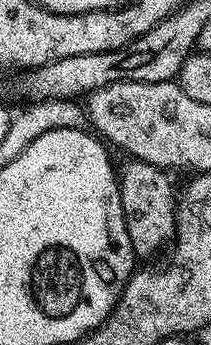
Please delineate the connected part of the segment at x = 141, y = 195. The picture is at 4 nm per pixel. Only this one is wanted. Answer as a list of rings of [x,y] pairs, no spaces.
[[[136,160],[126,161],[125,167],[119,170],[119,185],[121,187],[121,203],[123,204],[123,220],[127,224],[127,236],[131,240],[134,255],[141,260],[149,260],[152,254],[173,241],[177,232],[178,191],[173,191],[170,175],[160,166],[152,166]]]

